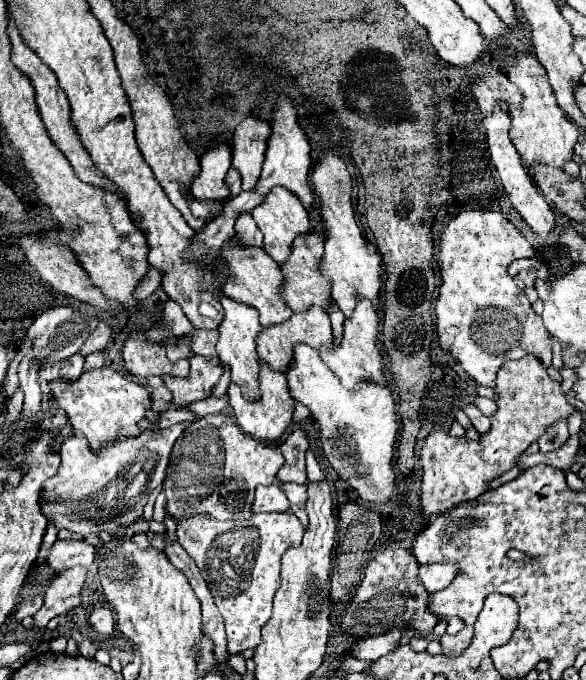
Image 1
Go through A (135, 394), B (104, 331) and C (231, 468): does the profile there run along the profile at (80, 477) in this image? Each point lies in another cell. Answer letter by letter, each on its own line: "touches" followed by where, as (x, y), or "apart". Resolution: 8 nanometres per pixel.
A: touches (107, 443)
B: apart
C: touches (170, 454)

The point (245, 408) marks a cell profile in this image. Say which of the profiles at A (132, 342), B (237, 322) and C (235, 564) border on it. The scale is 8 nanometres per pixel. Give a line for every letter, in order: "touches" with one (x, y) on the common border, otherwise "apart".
A: apart
B: touches (257, 386)
C: apart

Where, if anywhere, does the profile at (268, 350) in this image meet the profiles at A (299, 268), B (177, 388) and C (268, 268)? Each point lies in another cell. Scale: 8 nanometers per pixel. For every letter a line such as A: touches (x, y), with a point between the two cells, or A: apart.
A: touches (310, 306)
B: apart
C: touches (278, 323)

